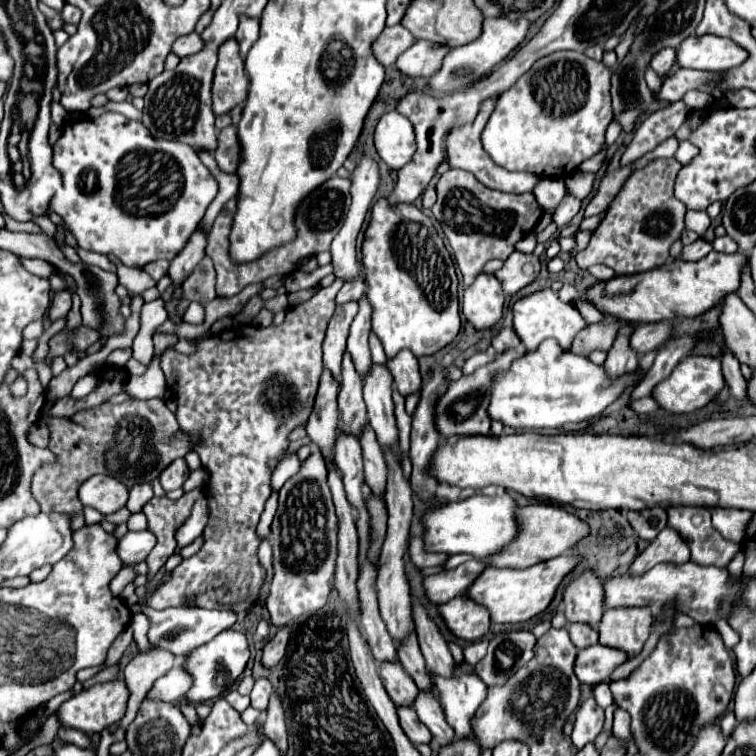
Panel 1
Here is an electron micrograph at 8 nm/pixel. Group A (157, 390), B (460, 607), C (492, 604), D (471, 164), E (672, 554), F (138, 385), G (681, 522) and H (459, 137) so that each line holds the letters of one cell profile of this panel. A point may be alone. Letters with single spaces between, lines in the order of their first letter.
A F
B
C
D H
E
G

